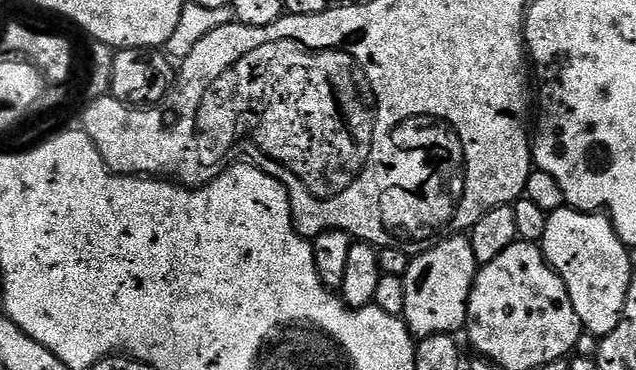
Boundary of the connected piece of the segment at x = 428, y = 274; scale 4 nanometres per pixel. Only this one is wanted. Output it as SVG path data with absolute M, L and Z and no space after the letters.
M464 233L443 239L439 245L419 252L409 262L408 272L402 276L406 289L406 309L402 318L413 336L452 335L467 324L468 302L477 270L471 238Z

